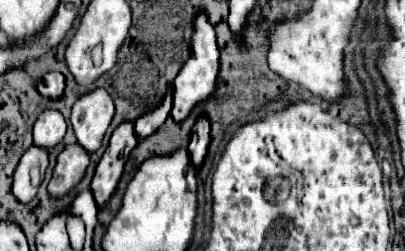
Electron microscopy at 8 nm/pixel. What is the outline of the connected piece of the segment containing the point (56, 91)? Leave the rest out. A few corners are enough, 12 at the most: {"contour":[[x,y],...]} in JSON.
{"contour":[[49,71],[37,83],[43,97],[59,99],[65,79],[57,71]]}

